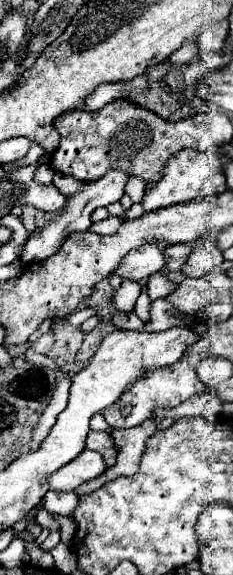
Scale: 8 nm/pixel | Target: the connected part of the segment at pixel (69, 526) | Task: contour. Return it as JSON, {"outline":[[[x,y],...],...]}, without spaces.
{"outline":[[[54,515],[60,521],[60,533],[62,533],[62,541],[70,541],[76,533],[76,523],[72,521],[72,517],[62,517],[62,515]]]}

